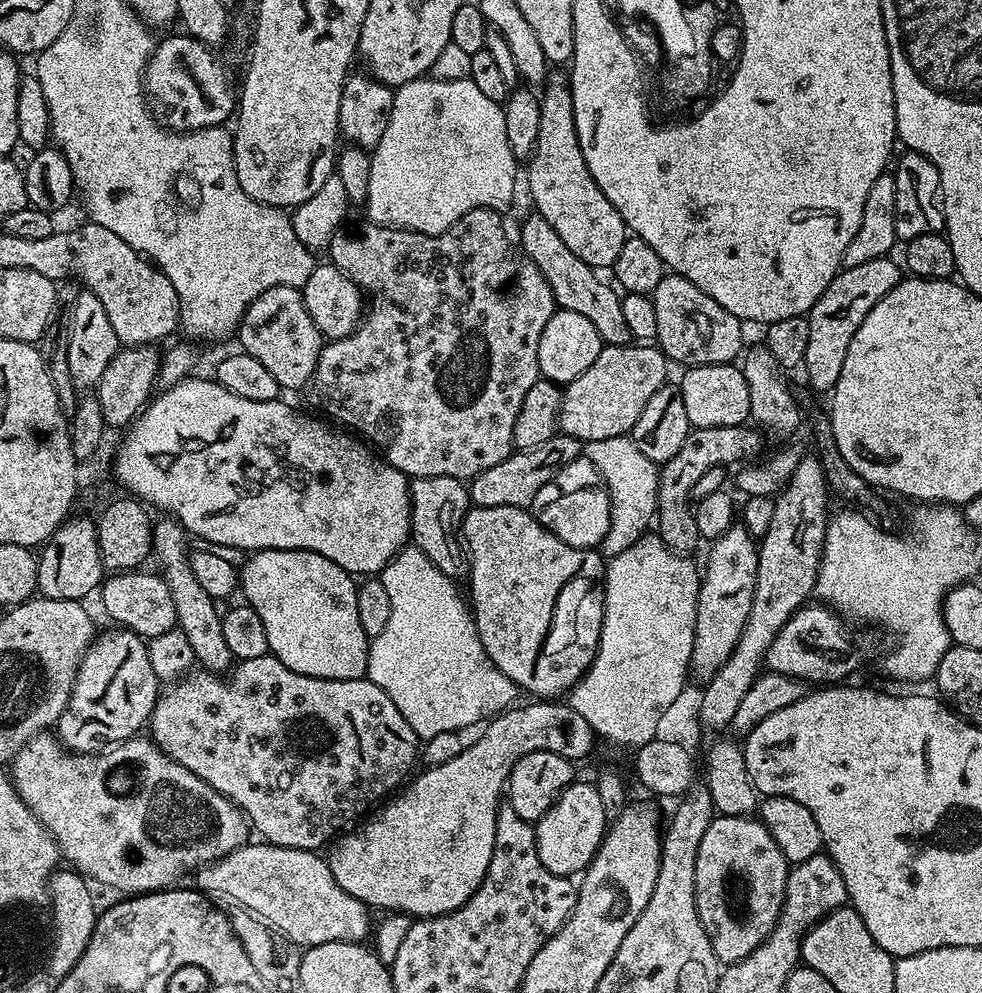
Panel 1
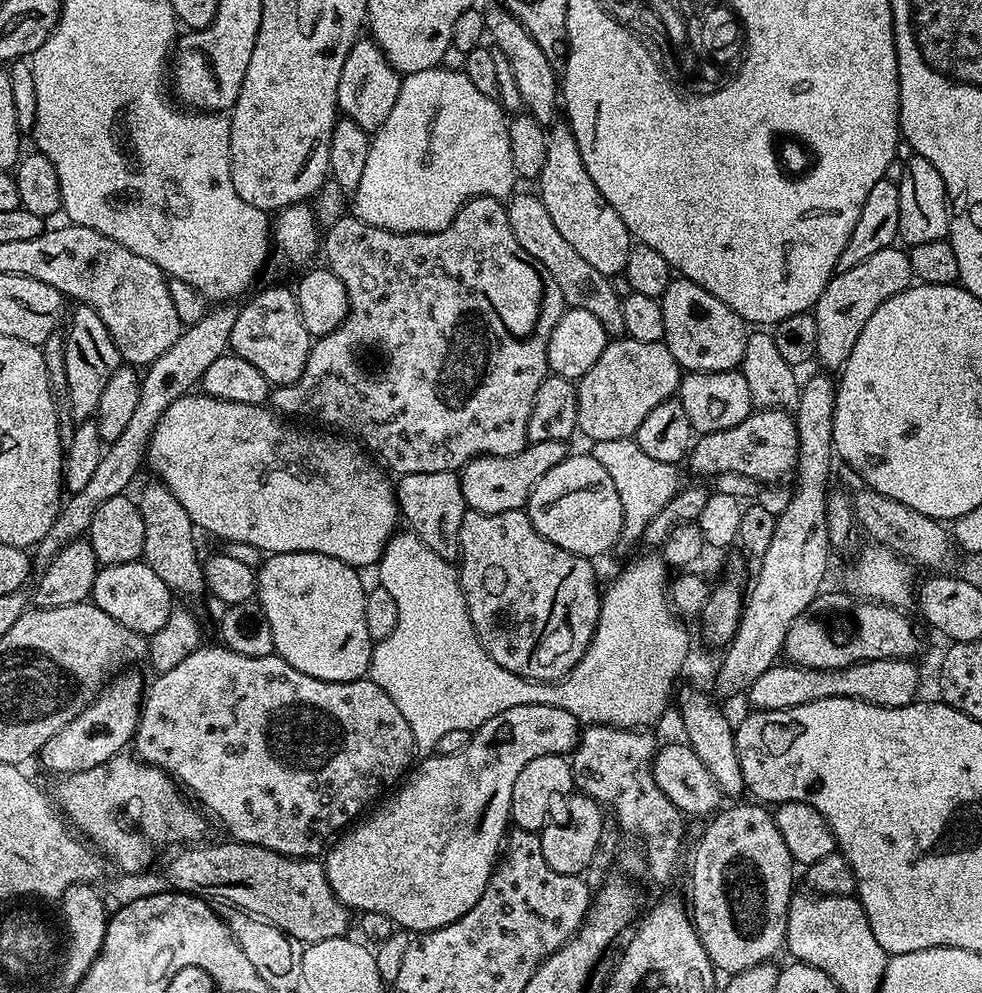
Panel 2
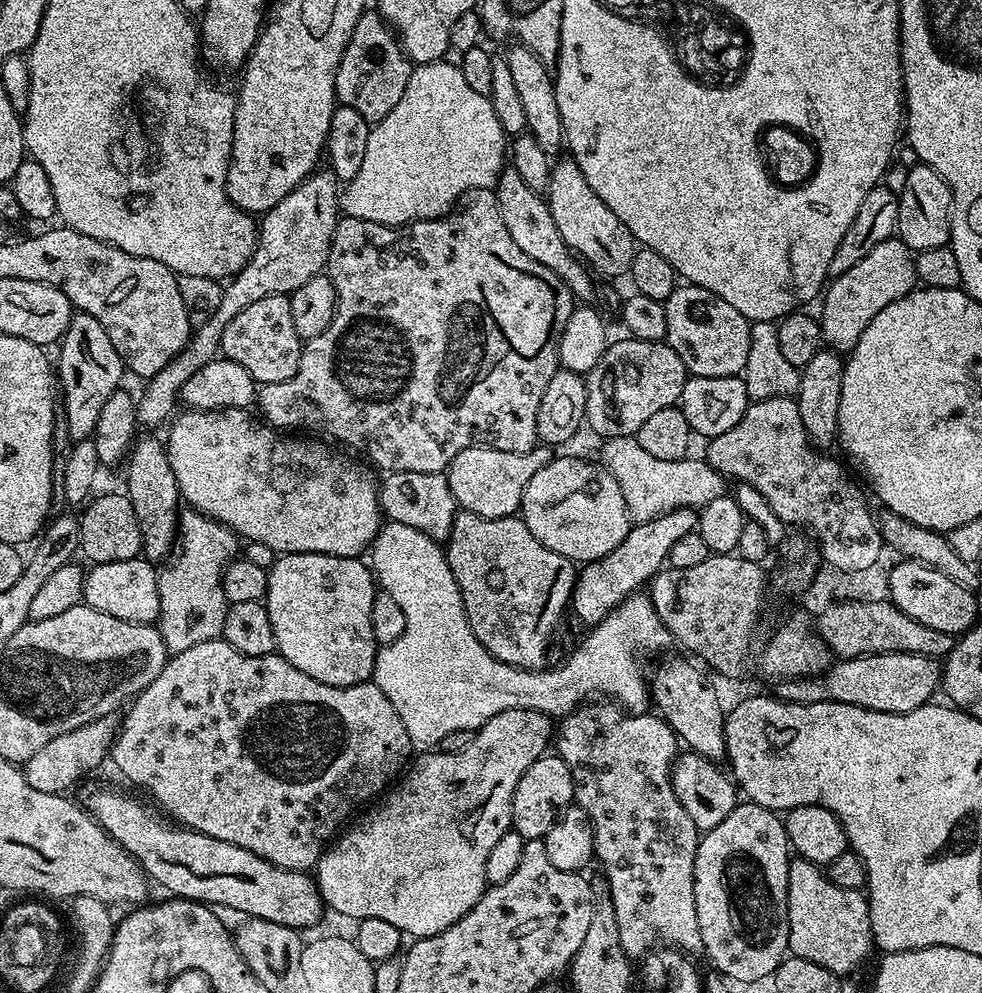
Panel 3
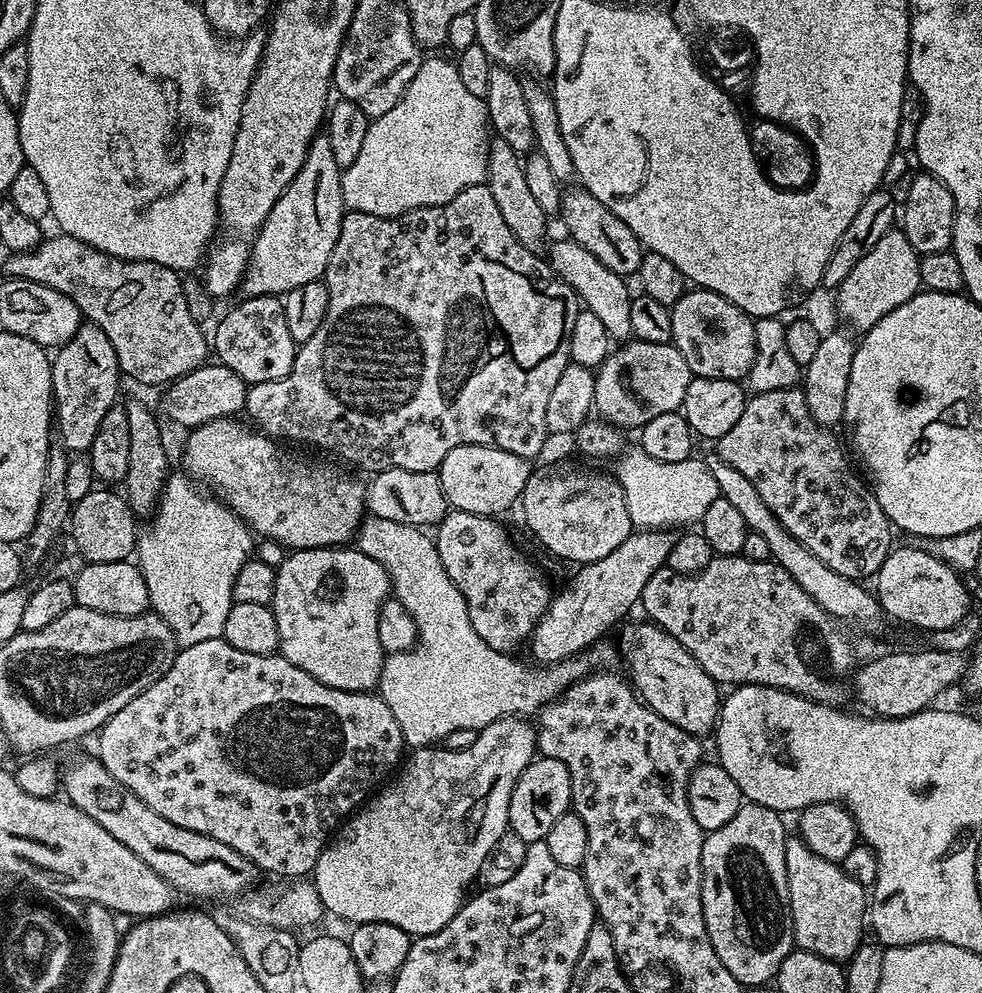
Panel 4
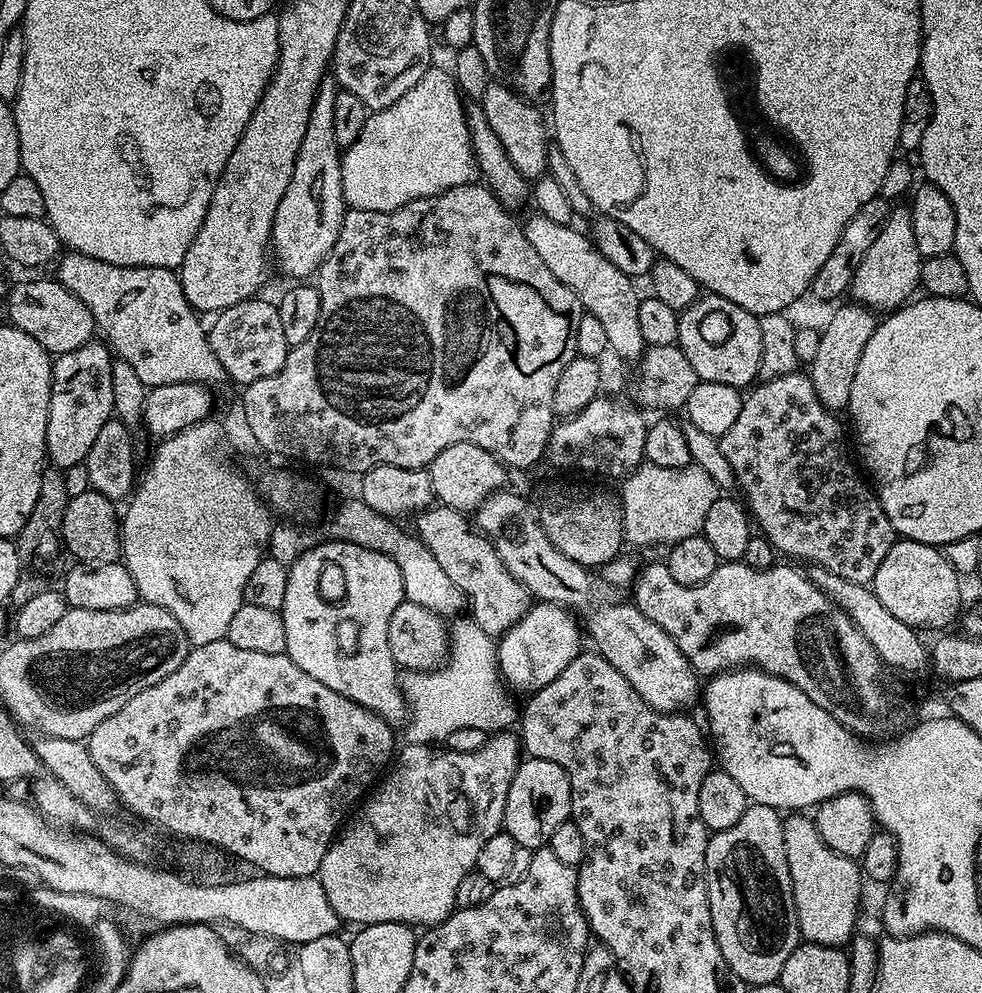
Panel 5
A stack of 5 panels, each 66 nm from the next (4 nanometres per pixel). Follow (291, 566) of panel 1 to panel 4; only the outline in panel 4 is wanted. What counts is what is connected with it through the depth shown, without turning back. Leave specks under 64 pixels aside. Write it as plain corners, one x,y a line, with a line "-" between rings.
333,546
330,548
298,548
289,551
276,569
274,582
274,598
270,605
274,614
274,622
278,622
278,638
280,639
279,655
284,656
291,664
298,666
298,670
306,670
318,682
331,688
346,690
347,692
371,692
379,685
382,666
384,665
385,650
382,642
378,642
378,614
382,610
385,600
389,599
390,585
386,570
374,558
360,552
356,546

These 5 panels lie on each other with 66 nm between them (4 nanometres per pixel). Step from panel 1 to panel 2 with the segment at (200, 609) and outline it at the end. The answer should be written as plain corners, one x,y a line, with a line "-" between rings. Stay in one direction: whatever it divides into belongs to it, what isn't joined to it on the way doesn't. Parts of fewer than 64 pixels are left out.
153,482
141,490
138,495
140,513
142,514
142,526
146,526
146,538
144,539
143,561
166,582
166,586
177,597
185,596
188,600
196,600
200,595
205,595
204,570
201,557
196,557
197,529
192,523
190,514
170,494
166,485

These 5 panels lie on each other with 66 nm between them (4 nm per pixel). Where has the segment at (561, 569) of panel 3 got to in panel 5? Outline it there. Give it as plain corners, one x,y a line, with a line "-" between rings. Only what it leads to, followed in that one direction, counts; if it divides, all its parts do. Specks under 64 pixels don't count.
433,506
425,508
415,520
415,535
428,547
430,554
438,558
438,563
442,565
442,570
446,570
450,582
454,582
454,586
458,586
464,595
472,620
478,622
478,626
482,626
488,636
503,636
506,630
510,630
510,626
514,626
526,615
530,607
526,586
522,586
522,582
518,582
518,578
506,570
495,546
487,536
473,527
465,513
457,508

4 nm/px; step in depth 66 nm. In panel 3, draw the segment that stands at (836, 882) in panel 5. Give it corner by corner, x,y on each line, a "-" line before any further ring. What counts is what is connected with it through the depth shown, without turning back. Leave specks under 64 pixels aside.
799,858
788,862
788,951
806,962
818,962
826,970
837,976
847,977
847,972
856,972
874,952
872,923
868,909
868,897
861,889
838,886
828,876
821,865
812,864
809,860

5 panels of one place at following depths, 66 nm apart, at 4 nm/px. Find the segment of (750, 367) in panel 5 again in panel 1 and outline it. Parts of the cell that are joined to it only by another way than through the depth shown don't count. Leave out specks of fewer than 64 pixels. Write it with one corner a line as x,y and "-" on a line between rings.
665,274
651,297
658,317
655,343
669,361
676,363
677,360
683,366
731,364
745,351
745,325
730,314
730,310
718,306
710,294
698,290
694,282
675,274

